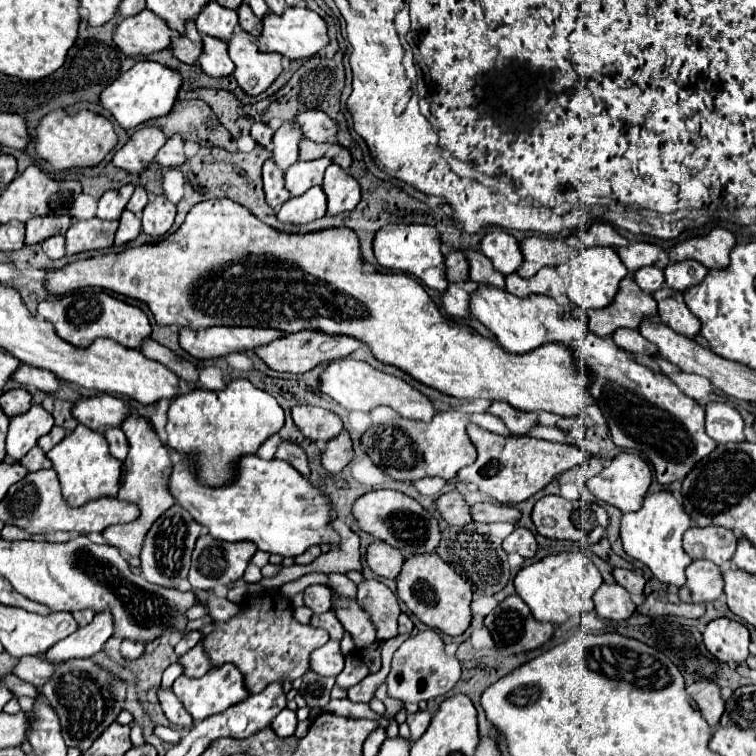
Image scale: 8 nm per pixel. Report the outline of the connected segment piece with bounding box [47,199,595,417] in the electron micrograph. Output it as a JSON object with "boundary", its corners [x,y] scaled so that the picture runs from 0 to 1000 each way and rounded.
{"boundary":[[[276,263],[269,266],[263,271],[258,271],[245,295],[229,308],[224,311],[218,319],[202,321],[202,324],[187,324],[187,327],[173,327],[165,329],[160,335],[144,335],[144,337],[131,337],[131,340],[120,340],[120,343],[110,343],[110,345],[99,345],[83,356],[73,356],[73,358],[62,358],[62,382],[70,390],[83,390],[107,380],[134,380],[173,396],[181,396],[187,401],[192,401],[208,430],[231,430],[239,435],[271,435],[271,433],[282,433],[282,430],[306,430],[306,433],[361,433],[361,435],[372,435],[377,443],[382,440],[393,440],[398,435],[419,435],[427,440],[440,440],[440,443],[462,443],[475,448],[478,454],[483,454],[493,472],[504,480],[520,483],[530,491],[536,491],[538,496],[544,496],[549,504],[573,512],[594,525],[604,525],[604,528],[647,528],[647,530],[668,530],[681,541],[689,544],[726,544],[742,552],[755,552],[755,549],[766,549],[774,536],[784,536],[784,525],[776,522],[771,517],[774,509],[774,499],[766,493],[763,488],[763,478],[758,478],[755,464],[747,456],[716,456],[710,459],[705,467],[694,467],[694,470],[676,470],[671,467],[660,454],[655,454],[652,448],[642,448],[636,443],[631,443],[623,433],[618,435],[615,430],[602,427],[599,422],[591,425],[591,419],[583,417],[583,411],[578,409],[578,403],[570,398],[570,393],[562,388],[562,382],[544,369],[541,364],[525,361],[525,364],[496,364],[496,361],[483,361],[480,358],[480,340],[478,340],[478,327],[475,327],[475,316],[464,303],[448,300],[448,303],[433,303],[433,306],[422,306],[422,308],[403,308],[403,311],[382,311],[382,308],[372,308],[345,292],[340,292],[340,287],[335,287],[335,282],[329,282],[329,276],[324,276],[321,271],[306,266],[306,263]]]}

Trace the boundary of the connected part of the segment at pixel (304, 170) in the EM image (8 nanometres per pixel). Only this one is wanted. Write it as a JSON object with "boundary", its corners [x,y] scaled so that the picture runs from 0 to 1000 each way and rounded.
{"boundary":[[[417,210],[417,213],[393,213],[388,221],[377,226],[377,250],[385,261],[401,258],[417,245],[425,245],[430,224],[438,218],[438,210]]]}

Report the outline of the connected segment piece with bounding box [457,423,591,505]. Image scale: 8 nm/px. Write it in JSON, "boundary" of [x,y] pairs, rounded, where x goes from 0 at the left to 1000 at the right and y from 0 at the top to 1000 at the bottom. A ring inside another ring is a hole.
{"boundary":[[[628,560],[618,562],[618,573],[623,578],[623,586],[631,594],[631,607],[626,615],[612,618],[604,631],[618,639],[628,639],[634,649],[655,657],[660,665],[689,665],[700,657],[705,657],[710,649],[716,649],[721,642],[726,642],[739,626],[758,620],[763,615],[771,615],[779,610],[782,599],[766,591],[753,591],[747,586],[729,586],[716,583],[705,578],[663,578],[644,567],[636,567]]]}

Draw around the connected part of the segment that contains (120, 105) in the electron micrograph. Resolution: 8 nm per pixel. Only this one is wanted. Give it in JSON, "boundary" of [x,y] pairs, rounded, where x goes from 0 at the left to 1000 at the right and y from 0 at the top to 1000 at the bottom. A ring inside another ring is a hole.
{"boundary":[[[184,81],[168,97],[155,102],[147,112],[136,118],[131,126],[131,136],[152,155],[152,160],[163,171],[179,171],[181,165],[216,155],[226,147],[229,136],[234,134],[234,120],[239,115],[239,99],[224,89],[208,86],[202,81]]]}

